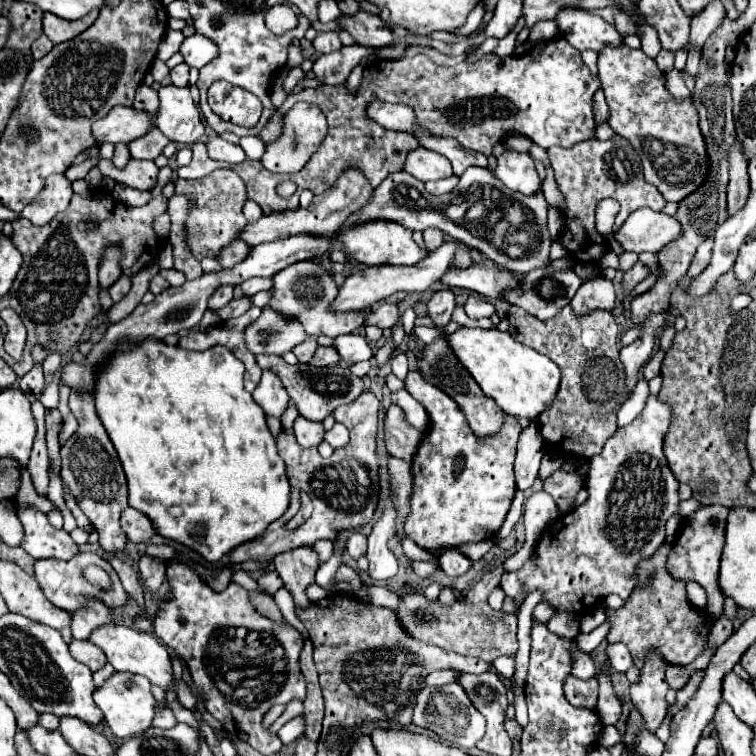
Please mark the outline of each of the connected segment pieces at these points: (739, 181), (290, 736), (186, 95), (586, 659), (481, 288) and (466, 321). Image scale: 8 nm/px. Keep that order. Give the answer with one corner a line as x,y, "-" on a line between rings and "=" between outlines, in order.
738,142
730,148
730,182
728,182
728,216
736,214
738,208
746,204
750,186
748,186
748,174
746,174
748,162
738,150
=
298,716
296,720
292,720
292,722
286,722
286,724
278,730
278,738
282,740
282,744
288,746
288,744
292,744
296,738
300,738
300,736
302,736
302,726
304,726
304,722
302,722
300,716
=
162,86
158,90
160,106
154,114
154,126
170,140
192,146
204,134
200,112
190,96
190,88
=
570,640
570,656
574,658
572,662
572,676
576,678
592,678
594,676
594,662
588,652
582,652
576,644
576,640
=
488,260
484,264
472,264
466,270
456,270
454,266
450,266
442,276
442,282
448,286
474,290
486,298
502,298
502,290
514,288
518,284
518,276
498,268
=
456,306
454,314
452,314
452,320
454,320
454,322
458,322
460,326
482,326
482,322
478,322
478,320
472,320
472,318
468,318
462,306

